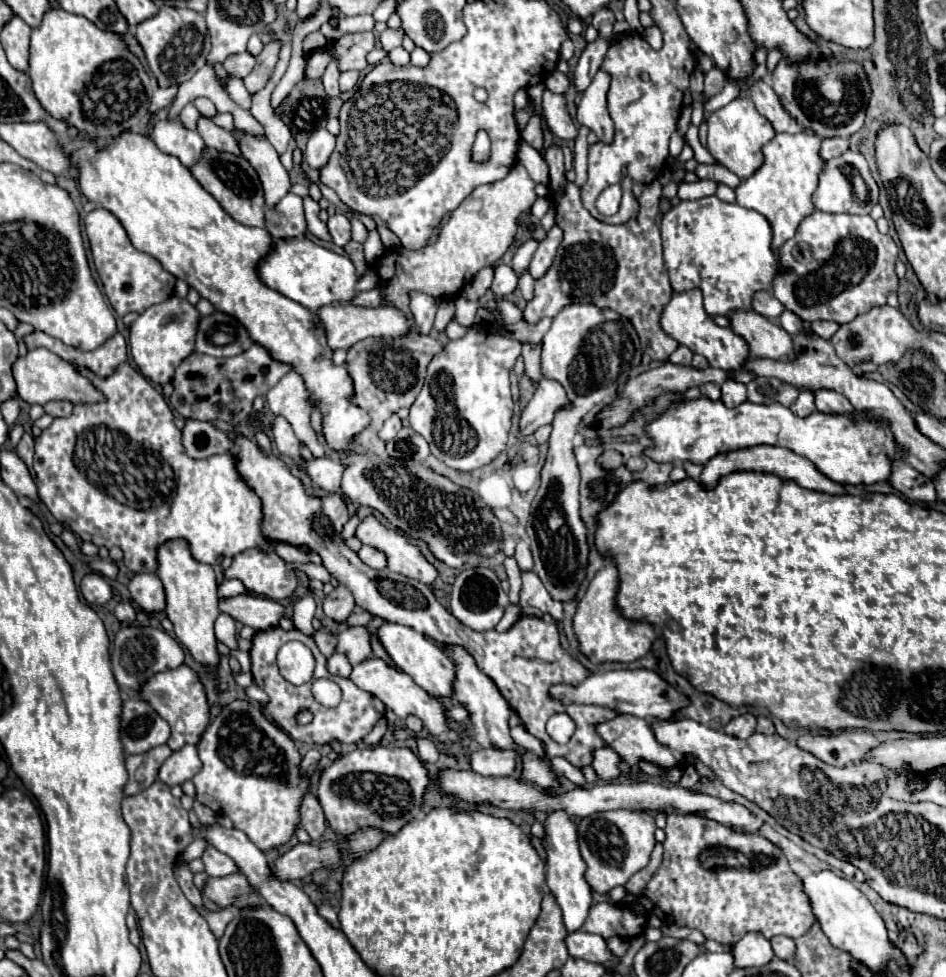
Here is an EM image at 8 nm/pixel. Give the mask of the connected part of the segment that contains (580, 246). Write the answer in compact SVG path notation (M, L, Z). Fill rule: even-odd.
M549 146L545 150L545 162L549 166L549 194L553 196L551 204L555 206L555 224L563 228L565 236L557 248L551 268L535 280L535 294L523 310L525 322L535 324L545 316L553 318L571 302L589 302L599 308L611 308L631 320L639 334L641 348L651 356L651 360L667 362L679 344L659 330L659 310L663 310L673 292L663 266L661 234L657 226L661 184L657 180L647 184L639 198L637 216L625 224L613 226L593 218L583 208L579 186L565 178L563 152L557 146Z

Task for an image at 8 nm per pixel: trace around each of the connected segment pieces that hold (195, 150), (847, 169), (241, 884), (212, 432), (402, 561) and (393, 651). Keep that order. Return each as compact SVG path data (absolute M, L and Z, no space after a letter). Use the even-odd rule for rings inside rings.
M171 118L157 120L153 124L151 138L161 152L177 156L181 164L187 168L195 164L195 158L199 158L199 154L205 148L201 136L195 130L189 130L181 120Z
M847 150L845 154L825 162L825 166L819 174L819 186L813 194L813 204L815 204L817 210L831 212L831 214L869 214L871 208L877 204L877 196L879 196L879 186L877 186L877 182L873 180L873 176L869 172L867 160L863 158L861 152ZM855 176L863 178L863 182L867 186L867 198L865 200L861 200L853 190L853 178Z
M233 872L221 878L209 876L201 892L221 908L243 908L261 904L261 898L253 894L251 884L247 882L247 878L243 878L241 872Z
M187 420L183 428L183 446L191 458L207 458L231 450L231 440L211 422Z
M373 514L367 516L355 530L355 536L387 556L387 570L403 574L407 578L419 580L427 586L437 578L437 570L427 562L421 548L409 540L401 530L387 528Z
M385 622L383 626L379 626L377 638L383 644L383 648L387 650L387 654L391 656L393 664L399 670L403 670L405 674L409 674L421 688L425 688L431 694L451 696L453 666L451 666L451 660L443 654L441 646L437 646L433 640L429 640L425 634L413 630L411 626L403 626L403 624L395 624L395 622Z

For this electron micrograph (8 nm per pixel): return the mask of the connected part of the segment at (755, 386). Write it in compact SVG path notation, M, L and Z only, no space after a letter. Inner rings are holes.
M755 378L747 384L747 398L749 402L771 404L779 402L783 406L791 406L797 398L799 390L791 384L785 384L779 378Z

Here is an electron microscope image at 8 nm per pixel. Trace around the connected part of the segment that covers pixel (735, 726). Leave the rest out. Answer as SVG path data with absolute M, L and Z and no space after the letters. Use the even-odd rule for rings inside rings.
M743 714L743 716L733 718L725 726L725 732L735 738L749 738L755 732L755 724L757 724L757 718L753 714Z

